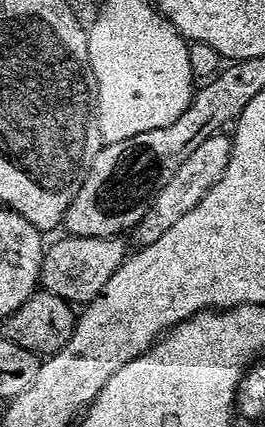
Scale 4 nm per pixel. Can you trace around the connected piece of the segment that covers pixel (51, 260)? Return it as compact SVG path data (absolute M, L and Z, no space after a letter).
M62 235L62 238L54 246L47 248L42 255L42 280L41 288L52 295L60 295L60 299L71 303L85 303L91 301L112 279L112 275L122 266L128 256L128 248L122 242L121 236L117 237L75 237L73 235Z

